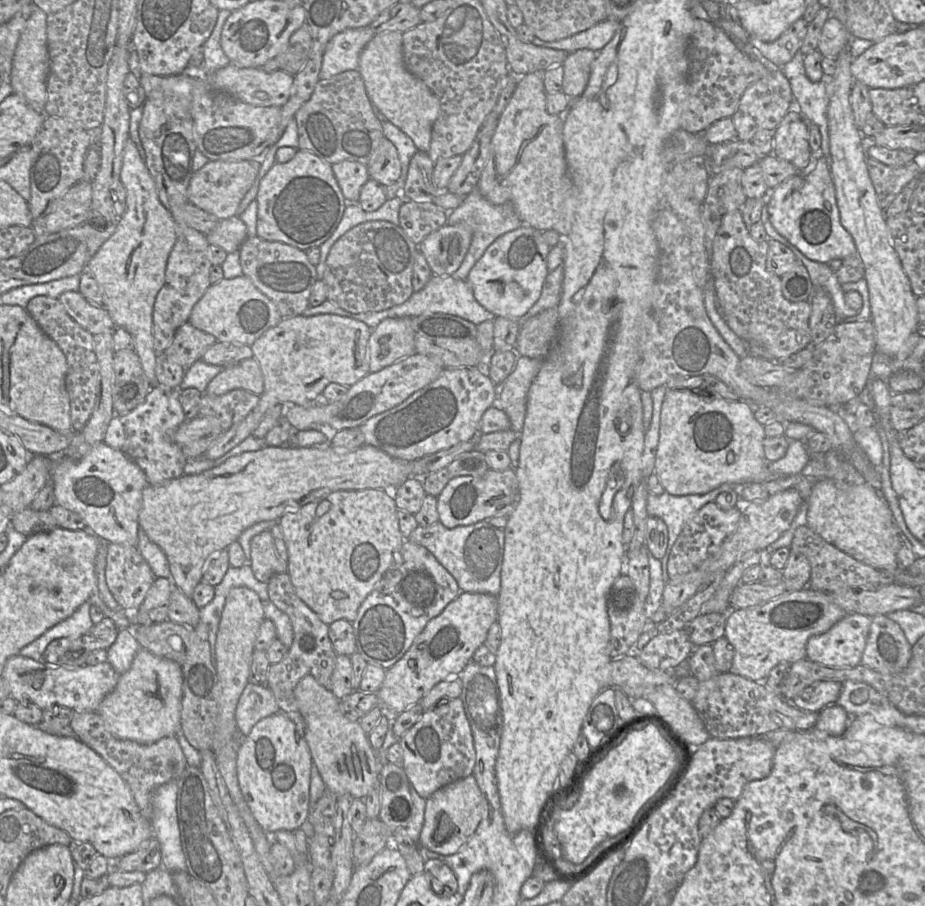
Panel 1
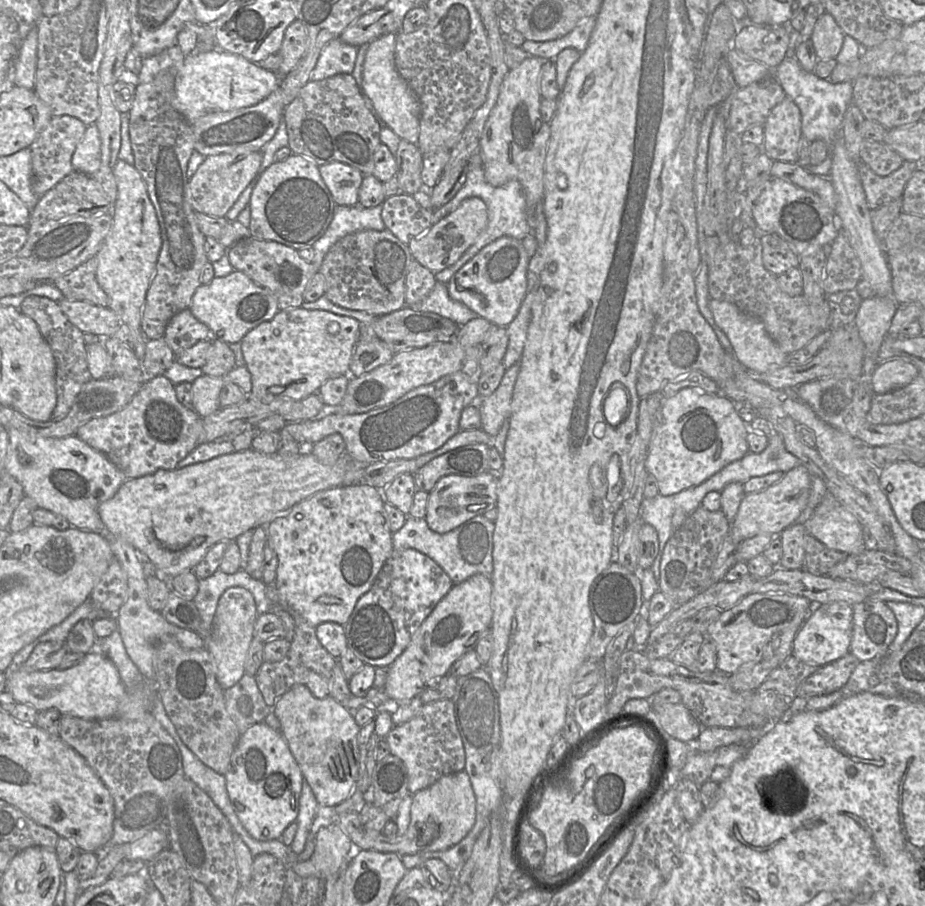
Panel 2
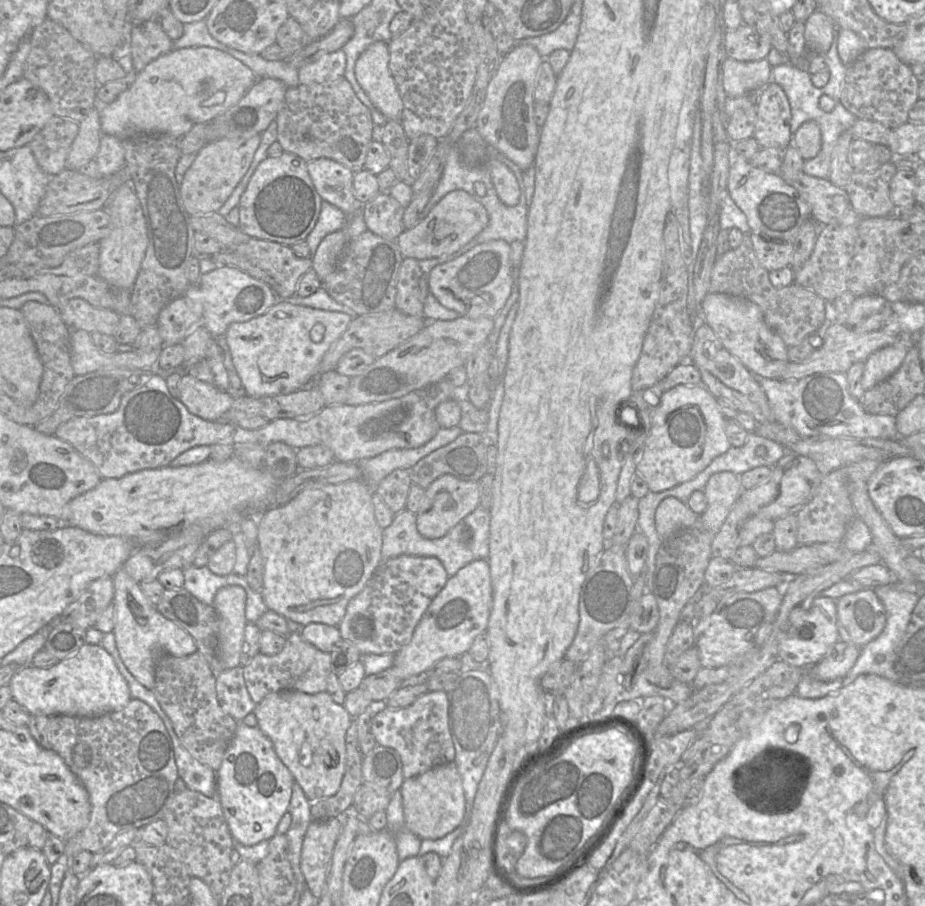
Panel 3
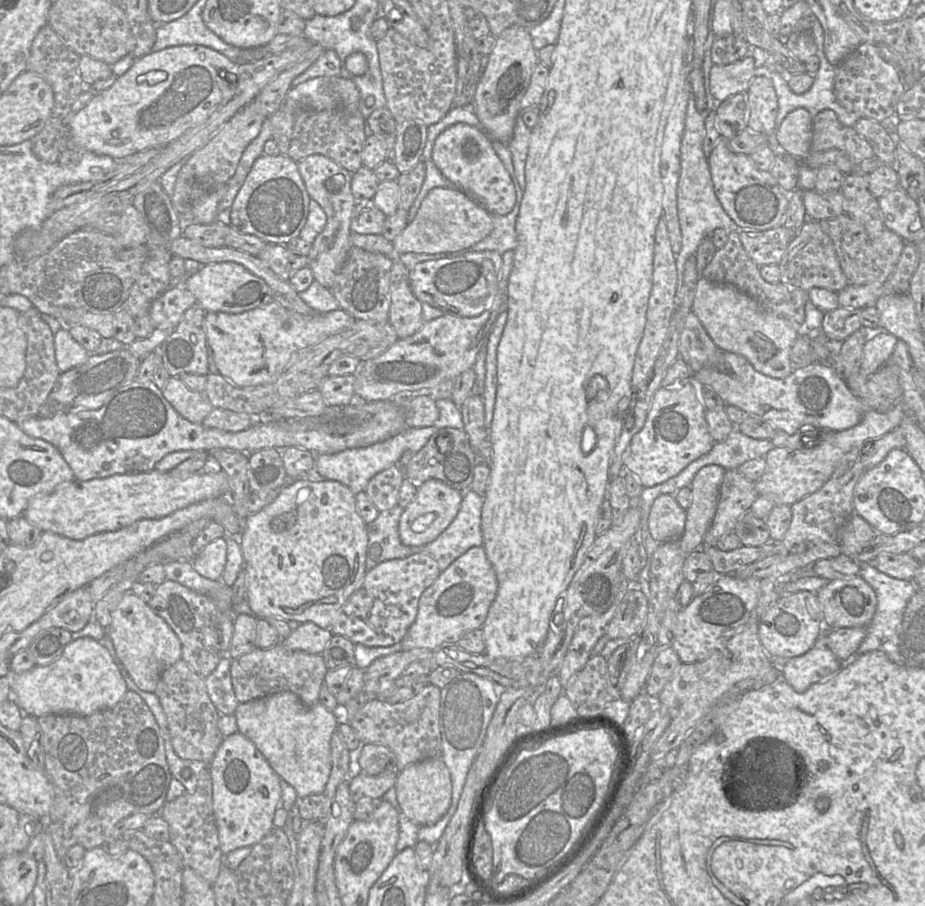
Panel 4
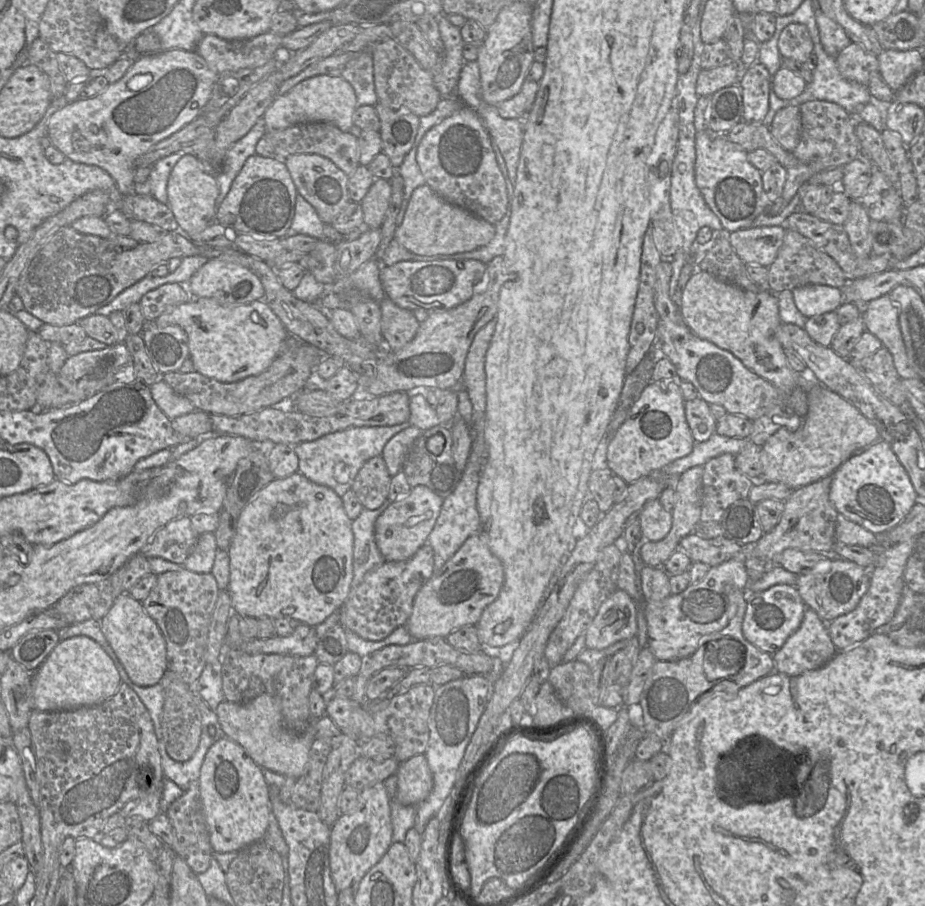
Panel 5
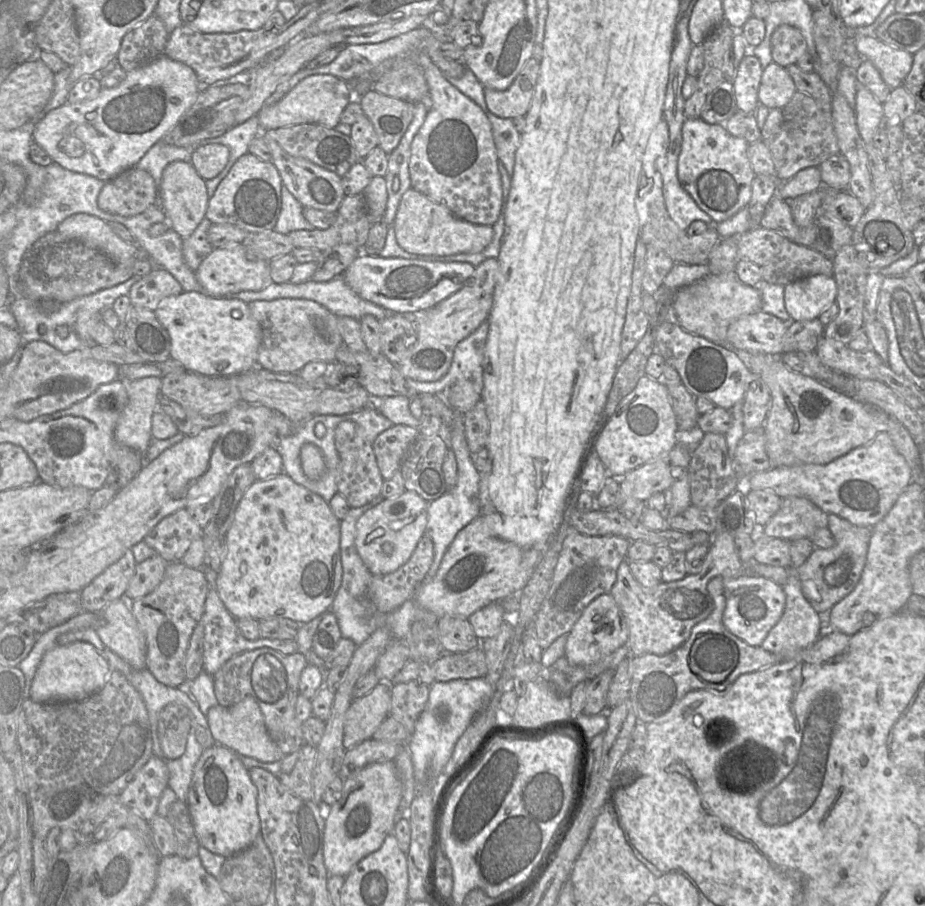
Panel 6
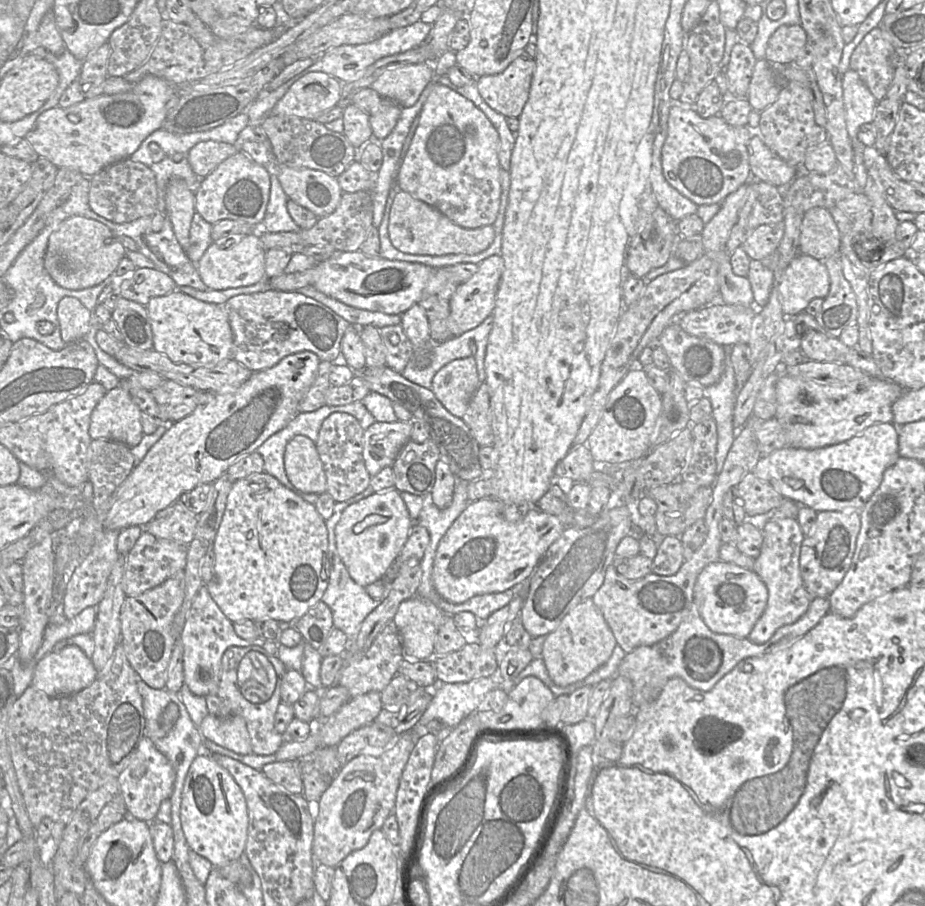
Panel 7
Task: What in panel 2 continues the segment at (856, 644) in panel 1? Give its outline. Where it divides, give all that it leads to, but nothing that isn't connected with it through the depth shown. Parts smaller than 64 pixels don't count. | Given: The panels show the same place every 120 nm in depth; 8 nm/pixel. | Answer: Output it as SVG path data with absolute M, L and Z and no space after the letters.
M844 601L815 604L799 632L794 637L791 655L809 664L823 666L850 652L852 606Z

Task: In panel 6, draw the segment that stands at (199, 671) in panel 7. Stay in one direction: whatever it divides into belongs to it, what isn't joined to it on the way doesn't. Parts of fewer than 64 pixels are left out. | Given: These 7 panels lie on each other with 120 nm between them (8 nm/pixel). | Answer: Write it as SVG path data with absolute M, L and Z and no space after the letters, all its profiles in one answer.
M212 588L207 593L204 612L199 623L203 625L203 671L212 676L217 673L226 661L242 652L258 648L271 648L282 654L298 652L296 640L280 640L278 638L248 640L244 638L236 625L235 618L227 610L217 591Z

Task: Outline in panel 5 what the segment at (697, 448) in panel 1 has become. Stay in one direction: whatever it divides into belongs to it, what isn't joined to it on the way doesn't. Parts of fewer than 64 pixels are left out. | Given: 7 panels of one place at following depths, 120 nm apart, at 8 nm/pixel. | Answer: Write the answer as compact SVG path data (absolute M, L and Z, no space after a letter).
M673 379L651 382L643 389L639 398L629 408L626 419L607 448L607 465L615 476L631 484L643 477L660 473L675 460L692 452L695 440L686 421L684 403L681 389Z

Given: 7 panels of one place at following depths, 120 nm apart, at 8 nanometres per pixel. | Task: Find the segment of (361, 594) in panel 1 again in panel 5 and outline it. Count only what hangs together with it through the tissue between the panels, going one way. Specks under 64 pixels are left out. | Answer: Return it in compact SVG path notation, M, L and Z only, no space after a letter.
M299 472L285 478L275 478L243 507L240 512L236 531L227 552L229 555L230 577L227 591L231 598L233 613L243 616L271 619L296 619L304 624L315 627L322 623L333 612L339 610L351 591L353 579L353 545L354 536L352 521L346 514L342 498L333 489L316 484Z

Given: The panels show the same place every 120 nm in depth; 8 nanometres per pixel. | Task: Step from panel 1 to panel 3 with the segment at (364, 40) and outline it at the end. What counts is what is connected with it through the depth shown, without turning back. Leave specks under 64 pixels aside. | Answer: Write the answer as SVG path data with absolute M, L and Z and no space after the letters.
M340 49L310 60L298 68L299 84L323 83L344 77L346 54Z

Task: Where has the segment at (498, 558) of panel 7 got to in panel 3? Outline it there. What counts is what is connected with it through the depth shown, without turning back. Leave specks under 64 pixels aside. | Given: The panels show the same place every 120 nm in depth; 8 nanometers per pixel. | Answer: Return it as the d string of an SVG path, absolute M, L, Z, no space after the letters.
M475 560L462 567L448 578L416 625L410 641L395 654L394 675L403 681L426 671L443 658L467 653L474 638L486 632L492 600L493 588L487 560Z

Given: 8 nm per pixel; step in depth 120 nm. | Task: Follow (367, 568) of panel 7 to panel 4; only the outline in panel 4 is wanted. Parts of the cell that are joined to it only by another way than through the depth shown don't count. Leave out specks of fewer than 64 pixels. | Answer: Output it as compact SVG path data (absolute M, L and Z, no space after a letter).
M430 479L417 488L414 499L403 508L399 519L399 538L406 546L423 546L434 541L456 517L463 492L455 490L443 482Z

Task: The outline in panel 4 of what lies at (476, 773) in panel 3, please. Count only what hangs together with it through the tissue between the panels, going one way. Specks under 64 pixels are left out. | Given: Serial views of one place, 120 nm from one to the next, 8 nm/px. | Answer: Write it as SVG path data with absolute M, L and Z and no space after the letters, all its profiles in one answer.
M460 673L440 689L439 728L441 759L446 764L452 782L451 804L446 814L435 824L419 826L418 841L435 845L454 815L468 771L481 749L489 723L499 701L491 680L473 673Z

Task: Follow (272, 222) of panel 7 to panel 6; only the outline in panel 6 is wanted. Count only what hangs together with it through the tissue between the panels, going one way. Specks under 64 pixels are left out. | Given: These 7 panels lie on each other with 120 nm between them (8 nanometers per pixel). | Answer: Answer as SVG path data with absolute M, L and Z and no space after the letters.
M282 184L281 211L274 230L286 235L296 230L313 230L315 227L304 218L302 211L301 203Z

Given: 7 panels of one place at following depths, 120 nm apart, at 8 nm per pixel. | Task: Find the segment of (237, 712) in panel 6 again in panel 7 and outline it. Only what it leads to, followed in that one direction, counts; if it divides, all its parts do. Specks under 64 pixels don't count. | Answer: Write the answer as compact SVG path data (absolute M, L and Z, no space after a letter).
M208 713L199 729L207 741L242 755L252 754L246 721L240 715L222 718Z

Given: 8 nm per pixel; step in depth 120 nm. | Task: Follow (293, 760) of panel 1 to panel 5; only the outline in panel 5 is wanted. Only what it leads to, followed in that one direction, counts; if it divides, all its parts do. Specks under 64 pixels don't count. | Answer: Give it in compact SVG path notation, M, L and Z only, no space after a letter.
M223 737L208 750L199 787L214 852L239 851L262 841L271 819L269 784L261 767L235 741Z

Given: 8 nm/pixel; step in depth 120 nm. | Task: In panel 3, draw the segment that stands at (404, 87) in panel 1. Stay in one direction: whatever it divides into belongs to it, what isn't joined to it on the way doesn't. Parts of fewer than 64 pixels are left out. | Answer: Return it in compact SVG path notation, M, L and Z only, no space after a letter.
M376 41L362 52L355 76L375 108L387 120L400 120L403 102L389 69L388 42Z

